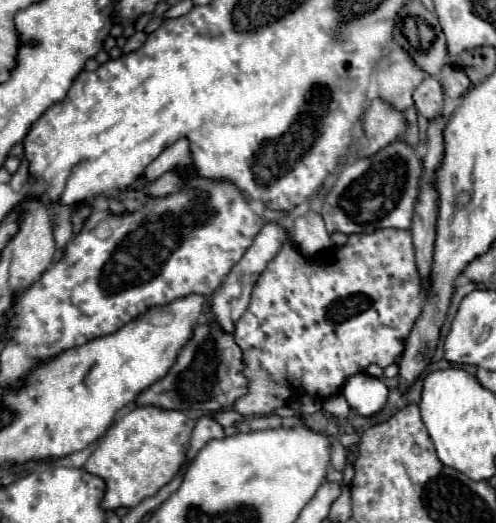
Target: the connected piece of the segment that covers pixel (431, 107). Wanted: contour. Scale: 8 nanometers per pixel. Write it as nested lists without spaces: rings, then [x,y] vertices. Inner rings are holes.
[[[437,78],[423,80],[417,86],[417,90],[413,92],[413,102],[415,102],[417,112],[421,116],[425,116],[427,120],[433,120],[433,116],[437,116],[437,112],[443,112],[445,94],[443,94],[439,80]]]

